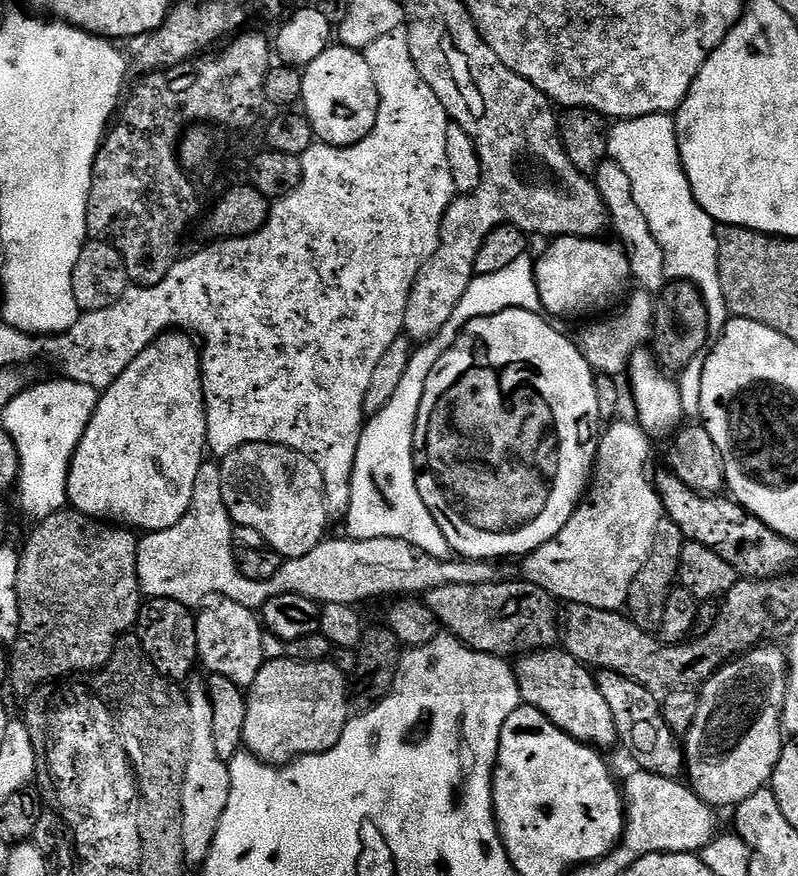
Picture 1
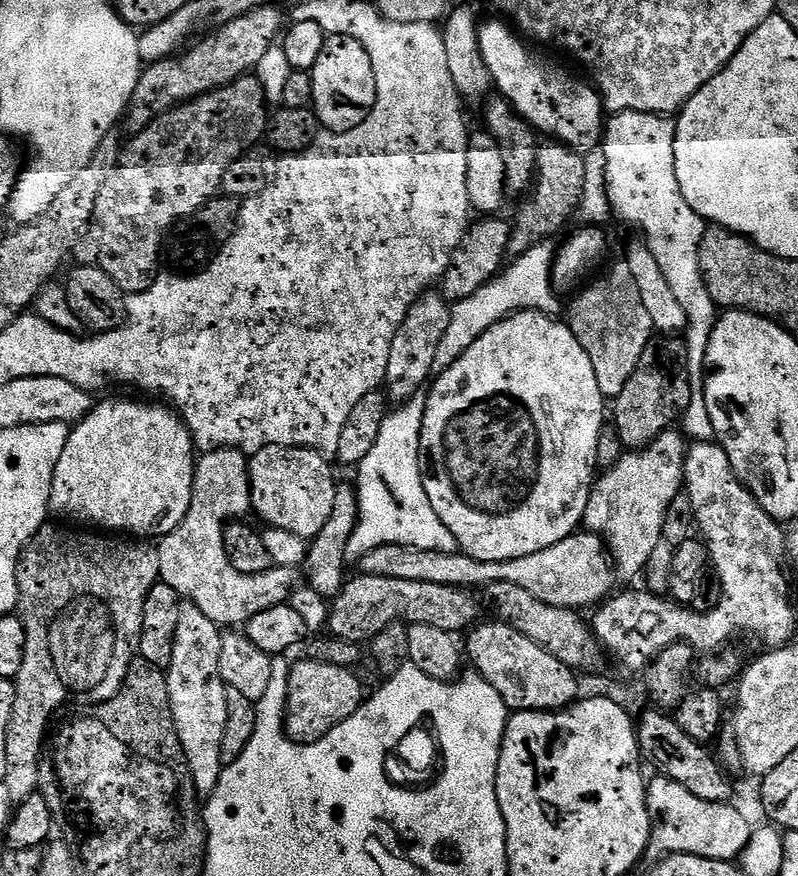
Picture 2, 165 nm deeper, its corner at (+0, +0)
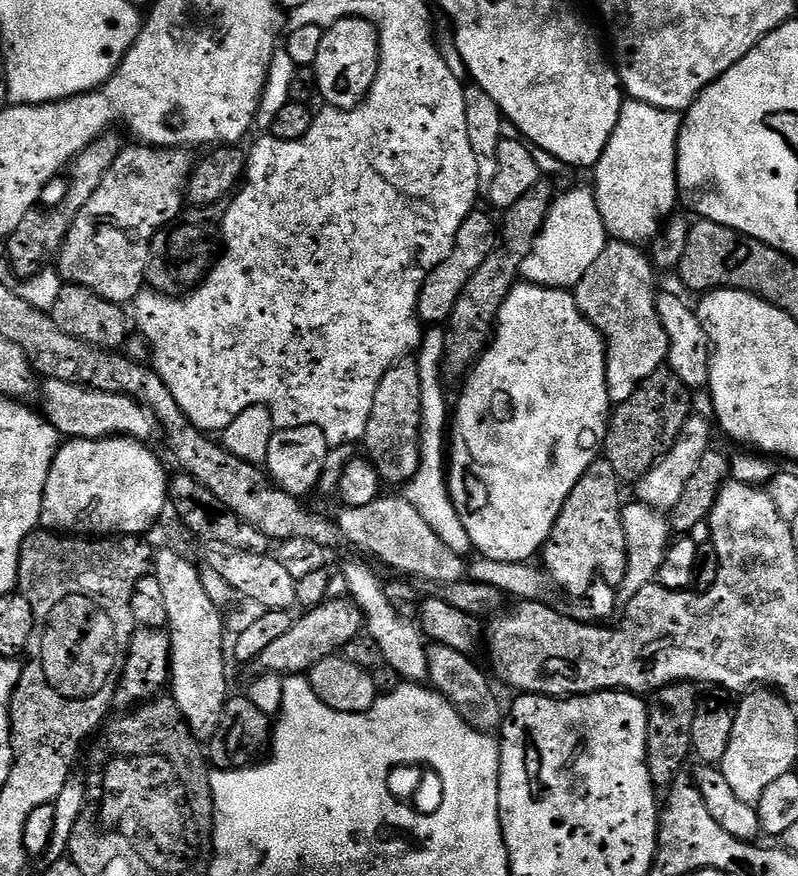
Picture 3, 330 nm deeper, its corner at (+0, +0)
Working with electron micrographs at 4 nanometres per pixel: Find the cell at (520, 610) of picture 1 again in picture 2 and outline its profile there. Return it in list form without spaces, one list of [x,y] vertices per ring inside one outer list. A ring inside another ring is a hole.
[[[359,575],[353,580],[351,577],[330,604],[327,631],[343,640],[363,645],[371,642],[380,631],[396,621],[403,621],[406,625],[439,626],[441,630],[463,633],[481,619],[481,601],[475,591],[442,586],[438,582]]]

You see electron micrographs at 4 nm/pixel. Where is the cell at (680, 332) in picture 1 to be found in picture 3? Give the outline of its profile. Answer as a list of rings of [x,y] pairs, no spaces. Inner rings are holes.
[[[666,366],[659,368],[626,398],[626,402],[611,409],[604,435],[603,459],[614,466],[614,474],[618,474],[621,482],[642,479],[672,449],[693,412],[693,393]]]

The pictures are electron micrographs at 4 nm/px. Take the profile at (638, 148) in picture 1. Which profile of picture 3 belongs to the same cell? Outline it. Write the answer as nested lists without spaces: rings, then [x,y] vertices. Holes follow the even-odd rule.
[[[625,99],[624,105],[620,107],[618,126],[614,126],[614,134],[610,134],[610,142],[606,142],[606,150],[594,166],[594,191],[598,210],[612,240],[625,240],[628,244],[644,246],[647,240],[655,241],[661,235],[662,222],[667,221],[677,211],[676,147],[681,123],[681,113],[667,112],[646,102]]]

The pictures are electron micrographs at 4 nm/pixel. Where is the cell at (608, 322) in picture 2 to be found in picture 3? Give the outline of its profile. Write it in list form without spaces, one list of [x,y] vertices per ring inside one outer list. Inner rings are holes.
[[[612,240],[574,289],[578,310],[600,331],[600,337],[604,340],[606,390],[613,405],[626,402],[626,398],[630,398],[630,394],[634,394],[634,390],[638,390],[638,386],[646,382],[646,378],[650,378],[650,374],[665,367],[668,358],[666,330],[662,330],[662,318],[658,318],[656,309],[657,273],[654,271],[653,261],[640,252],[643,251],[635,244],[628,244],[625,240]]]

